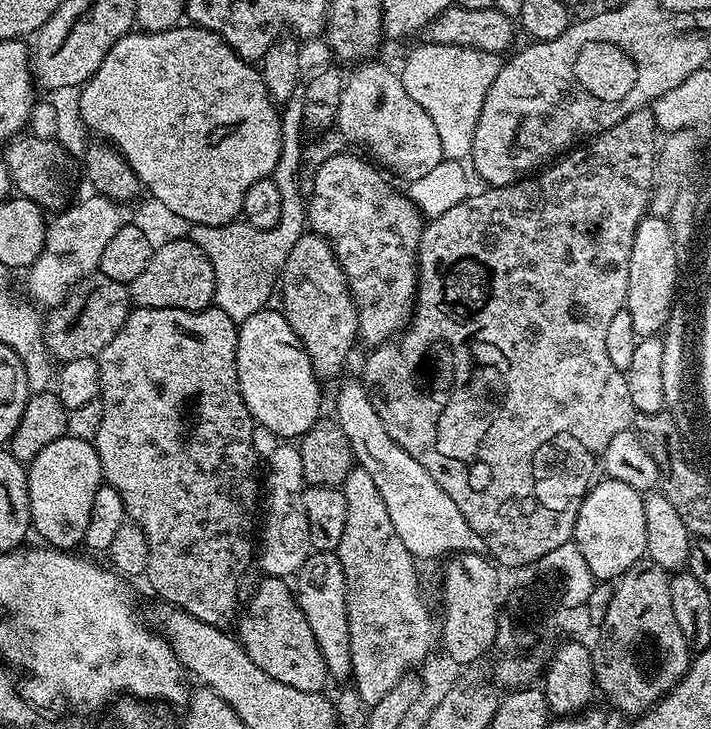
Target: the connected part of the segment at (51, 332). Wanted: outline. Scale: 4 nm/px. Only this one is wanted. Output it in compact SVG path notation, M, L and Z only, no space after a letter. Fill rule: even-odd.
M99 270L76 283L67 298L44 316L44 341L53 361L63 362L74 358L99 357L100 351L122 330L128 313L133 307L128 285L106 278Z

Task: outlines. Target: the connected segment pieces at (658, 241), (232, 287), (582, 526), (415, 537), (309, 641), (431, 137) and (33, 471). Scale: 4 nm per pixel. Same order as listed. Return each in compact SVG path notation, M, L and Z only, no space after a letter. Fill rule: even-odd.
M645 215L634 234L634 246L630 250L630 286L626 305L634 322L637 337L659 336L665 331L670 318L672 300L678 293L676 287L676 246L672 240L674 229L664 216Z
M296 189L288 192L288 204L282 204L282 218L273 228L263 232L247 222L233 222L218 228L211 228L205 224L195 225L191 229L190 238L210 258L210 266L214 266L214 278L216 279L215 307L222 309L230 318L237 322L250 318L250 314L258 314L269 307L274 296L274 277L280 267L286 262L286 254L294 250L294 242L303 236L306 231L306 200L296 200Z
M607 478L593 483L578 510L574 543L582 550L586 566L597 581L612 582L627 568L645 559L647 550L646 515L643 509L644 496L635 492L626 482Z
M356 378L343 380L345 381L341 384L334 402L334 418L337 424L342 426L343 433L350 442L353 459L373 479L374 486L389 511L390 522L393 523L394 530L407 552L413 559L423 562L448 551L455 551L456 542L459 542L459 547L465 552L485 553L487 548L484 541L470 529L470 524L465 521L465 515L455 505L454 500L438 486L417 459L402 450L390 434L386 433L364 385Z
M265 575L261 580L256 593L248 600L248 612L241 611L238 616L241 646L250 654L254 666L266 670L270 678L278 678L278 682L286 682L286 686L294 686L294 690L324 692L324 683L330 680L326 662L306 615L299 608L295 591L284 578Z
M374 61L359 63L355 67L357 69L347 75L342 98L339 99L335 127L348 141L369 147L373 159L391 175L396 174L411 184L430 173L444 159L442 142L439 141L438 130L435 129L430 114L407 94L399 73Z
M66 435L50 442L38 458L27 465L28 497L30 498L31 527L45 545L76 550L84 543L86 526L90 526L90 510L94 494L102 487L100 459L93 441Z

